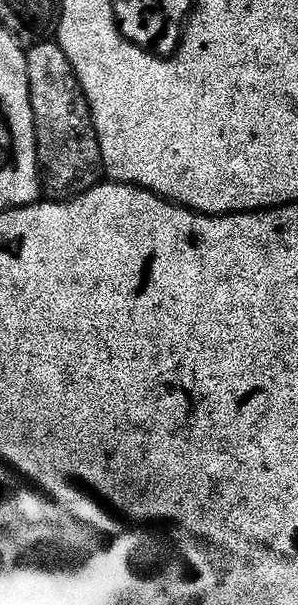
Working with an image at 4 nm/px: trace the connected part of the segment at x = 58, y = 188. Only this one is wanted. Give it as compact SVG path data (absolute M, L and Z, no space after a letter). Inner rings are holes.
M37 42L26 51L31 110L37 135L37 170L44 191L53 198L72 198L102 179L105 159L99 146L91 106L67 54L56 42Z

